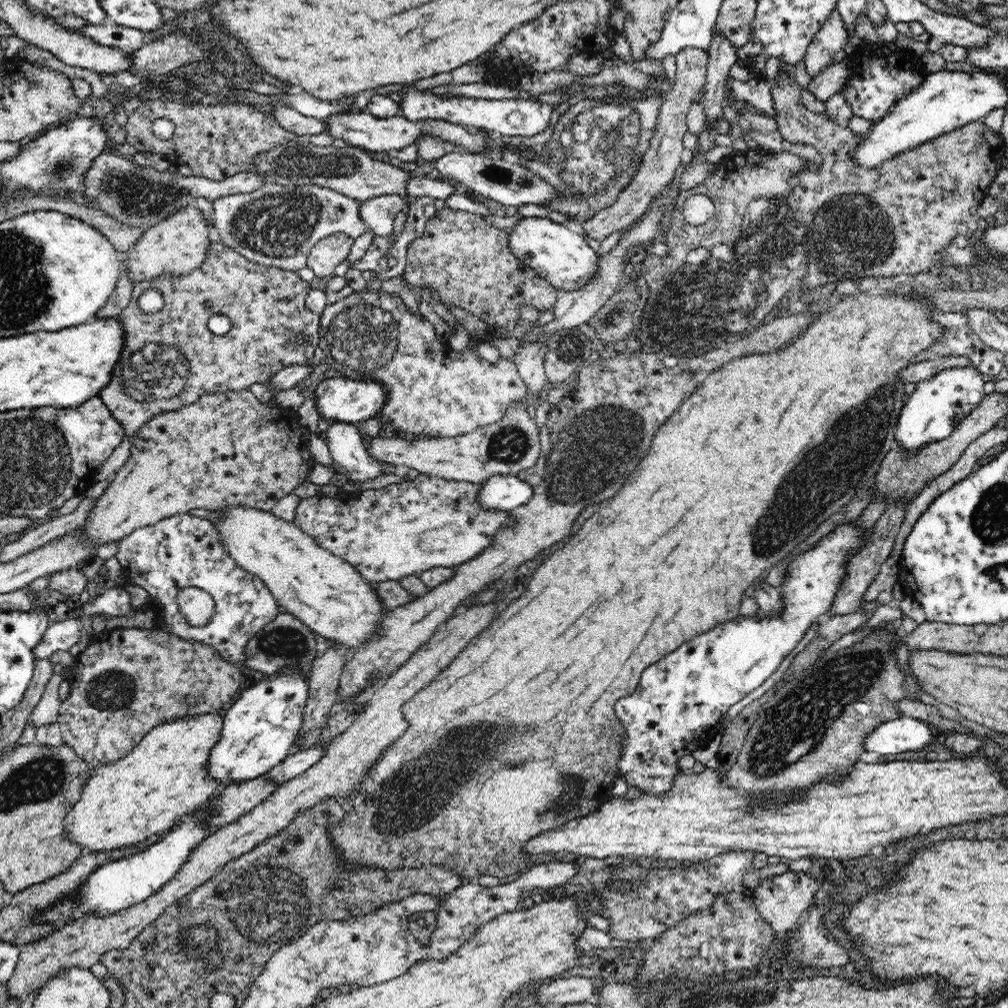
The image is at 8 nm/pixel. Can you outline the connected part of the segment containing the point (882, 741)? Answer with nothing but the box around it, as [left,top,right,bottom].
[863,717,937,755]

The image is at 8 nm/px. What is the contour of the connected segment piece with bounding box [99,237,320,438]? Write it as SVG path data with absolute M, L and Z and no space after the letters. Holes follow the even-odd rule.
M212 237L206 258L200 267L190 272L186 276L164 276L164 278L156 278L151 281L140 281L134 284L131 292L131 301L126 308L118 316L118 321L124 327L124 348L112 370L112 380L106 384L106 388L100 390L100 398L104 401L105 406L114 415L114 418L123 426L124 432L127 436L134 436L139 428L154 415L162 414L164 411L174 412L180 410L184 406L192 404L197 401L203 394L226 392L227 390L249 389L250 385L255 382L265 383L272 378L278 370L286 368L290 365L307 365L310 360L314 358L314 350L318 347L320 338L320 313L308 309L305 303L307 294L311 291L310 283L301 280L300 276L294 271L283 270L282 268L263 266L262 264L255 264L254 261L246 259L234 249L222 243L220 237ZM148 288L156 288L160 290L164 298L164 307L153 314L146 314L138 307L138 297ZM214 314L224 314L230 319L230 329L224 335L214 335L208 329L208 319Z

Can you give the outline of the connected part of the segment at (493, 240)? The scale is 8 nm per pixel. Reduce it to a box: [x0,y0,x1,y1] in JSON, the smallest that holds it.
[401,207,558,332]

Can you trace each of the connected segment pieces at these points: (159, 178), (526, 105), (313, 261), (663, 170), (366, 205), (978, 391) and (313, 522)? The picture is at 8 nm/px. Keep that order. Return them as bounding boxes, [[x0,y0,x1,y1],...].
[[83,150,265,229],[399,87,552,137],[307,234,355,278],[583,47,708,241],[360,194,415,237],[895,367,985,453],[293,473,512,584]]

